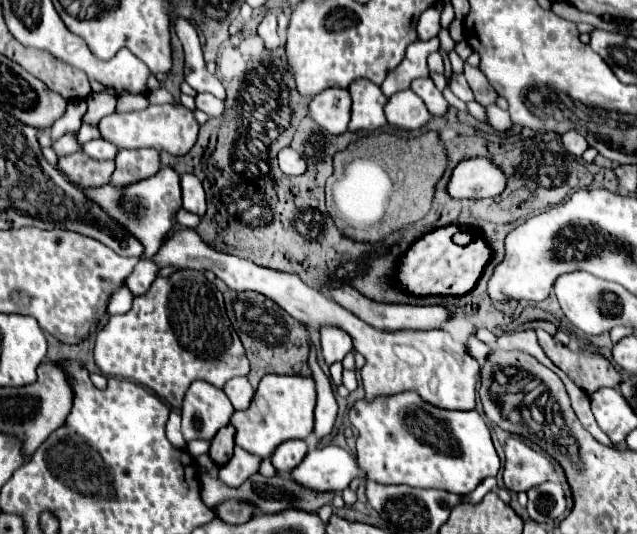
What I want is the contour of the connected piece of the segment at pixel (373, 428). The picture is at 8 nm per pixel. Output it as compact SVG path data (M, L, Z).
M404 391L400 395L380 395L380 399L372 401L360 399L350 407L348 419L358 431L360 467L364 467L366 477L372 481L434 487L468 495L482 479L496 475L500 469L490 429L474 409L436 409L432 403L416 397L414 391Z

